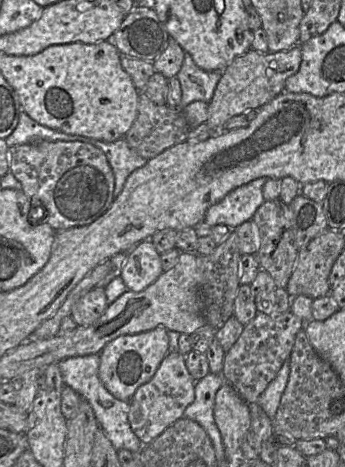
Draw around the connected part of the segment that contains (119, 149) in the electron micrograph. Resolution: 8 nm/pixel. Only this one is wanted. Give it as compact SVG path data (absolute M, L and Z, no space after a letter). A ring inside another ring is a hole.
M45 126L41 127L61 135L61 141L81 141L91 143L101 149L106 155L115 177L114 197L117 197L121 193L128 176L136 169L143 167L148 161L137 154L128 145L124 137L114 142L103 142L80 135L65 134Z

